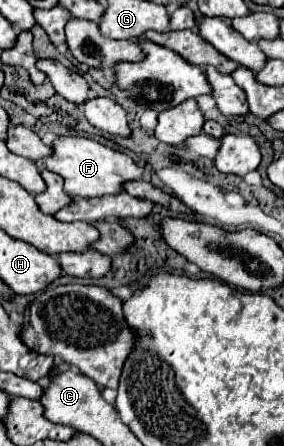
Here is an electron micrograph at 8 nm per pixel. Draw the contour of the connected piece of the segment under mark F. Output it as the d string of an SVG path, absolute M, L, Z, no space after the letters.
M58 136L50 148L52 154L48 158L40 158L36 166L60 174L64 178L64 192L72 198L116 194L122 192L124 182L142 178L142 168L130 156L84 136Z

